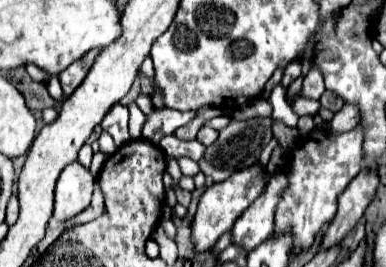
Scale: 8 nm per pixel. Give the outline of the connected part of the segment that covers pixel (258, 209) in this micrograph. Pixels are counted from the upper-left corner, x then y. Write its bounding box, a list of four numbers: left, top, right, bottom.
[232,171,288,251]

